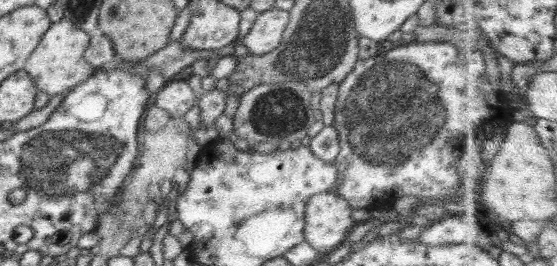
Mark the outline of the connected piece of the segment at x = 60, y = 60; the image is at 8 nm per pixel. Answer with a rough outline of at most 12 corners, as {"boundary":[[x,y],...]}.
{"boundary":[[63,18],[23,69],[39,91],[64,95],[94,74],[90,39]]}

